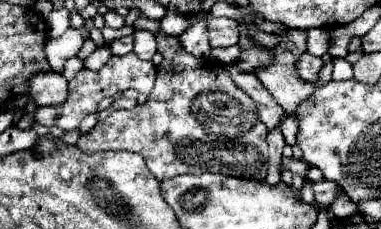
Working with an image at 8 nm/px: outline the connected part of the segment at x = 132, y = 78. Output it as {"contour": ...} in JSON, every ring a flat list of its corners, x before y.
{"contour":[[129,53,129,55,123,55,123,57,115,55,99,71,81,69,77,73,77,77,71,79,71,83,69,83,67,103,61,105,61,107,37,107,35,119,37,119,37,123,41,123,45,127,59,127,63,131,73,131,73,129,79,127,79,123,83,121,85,115,91,115,91,113,97,111,97,105,99,105,101,99,113,97,115,93,121,93,125,89,137,89,139,93,149,95,153,85,155,85,155,65,151,61,139,59,135,53]]}

